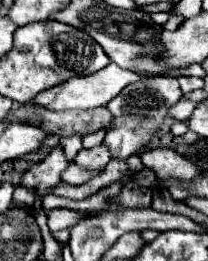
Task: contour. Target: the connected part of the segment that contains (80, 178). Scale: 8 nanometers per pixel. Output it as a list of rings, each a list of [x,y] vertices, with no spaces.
[[[71,163],[71,167],[67,167],[67,171],[63,171],[63,181],[71,183],[71,185],[83,185],[89,179],[101,175],[101,171],[87,171],[85,167],[77,167],[75,163]]]

